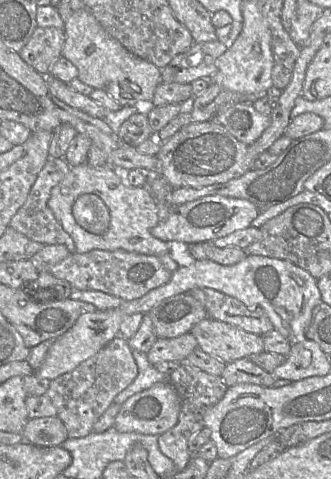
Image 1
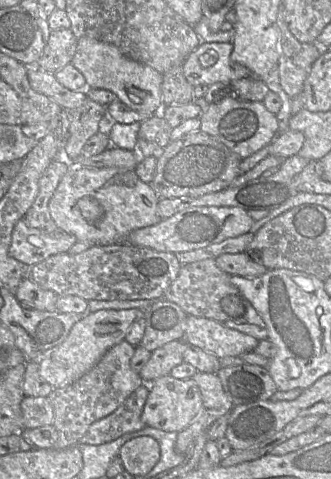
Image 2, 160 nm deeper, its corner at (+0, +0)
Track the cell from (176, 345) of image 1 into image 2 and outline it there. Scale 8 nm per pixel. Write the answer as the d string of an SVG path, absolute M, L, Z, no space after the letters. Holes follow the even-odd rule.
M175 340L157 348L139 372L144 381L154 381L170 375L171 370L184 362L185 341Z

